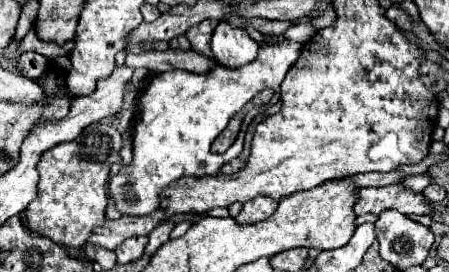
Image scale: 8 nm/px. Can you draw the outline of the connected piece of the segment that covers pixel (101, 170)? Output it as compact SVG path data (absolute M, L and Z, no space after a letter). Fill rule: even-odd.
M103 123L89 125L77 139L59 143L45 151L37 163L39 171L39 195L27 205L25 219L29 231L49 237L57 245L83 247L93 227L103 225L107 207L107 175L111 159L121 159L119 149L123 147L121 133Z

